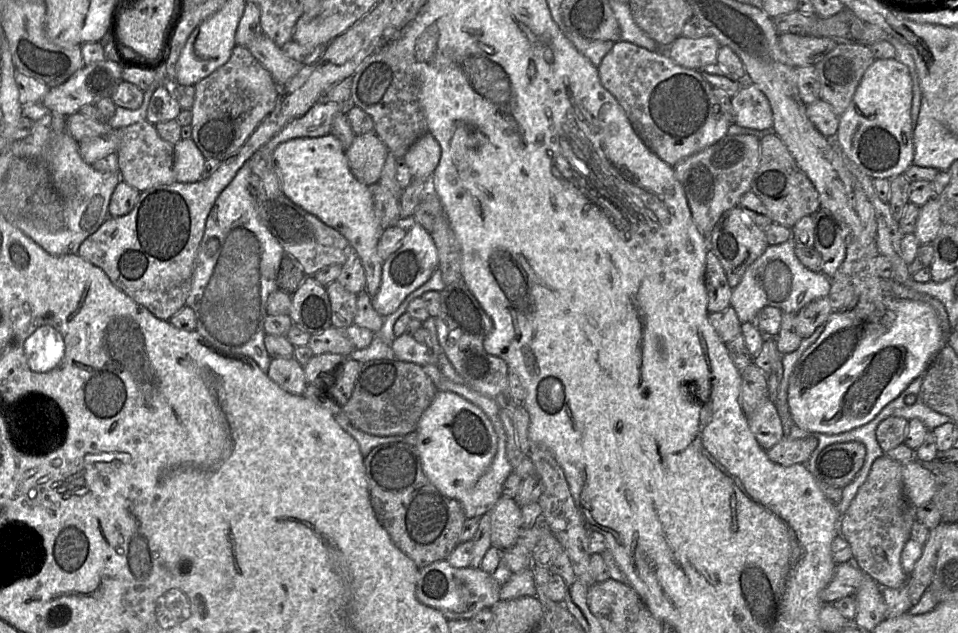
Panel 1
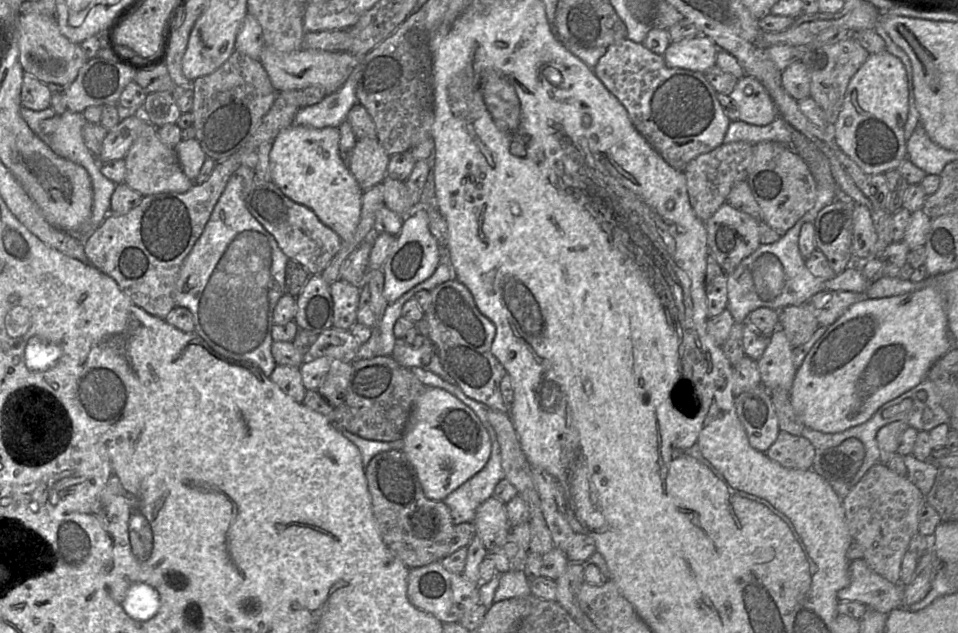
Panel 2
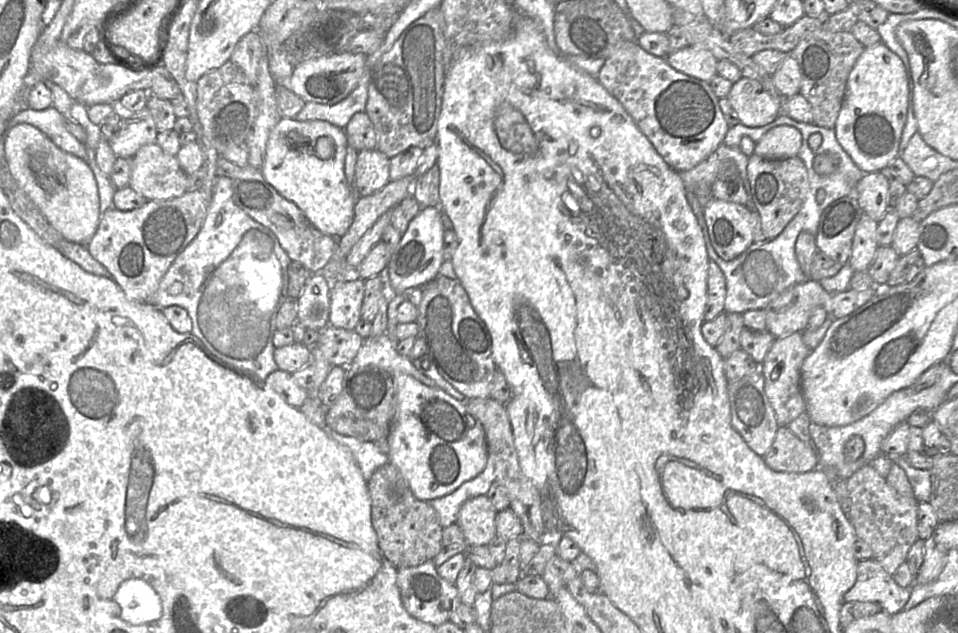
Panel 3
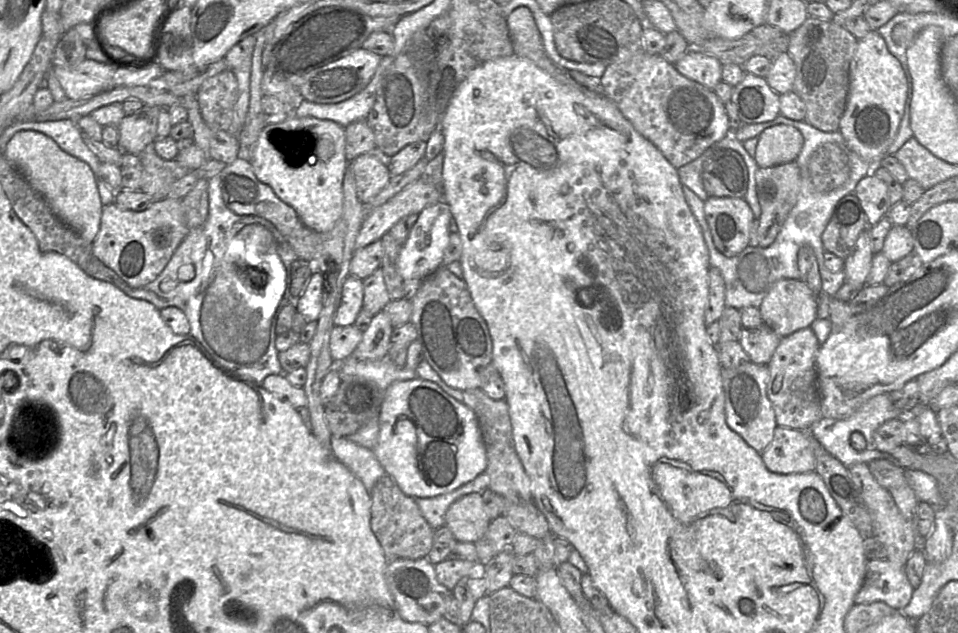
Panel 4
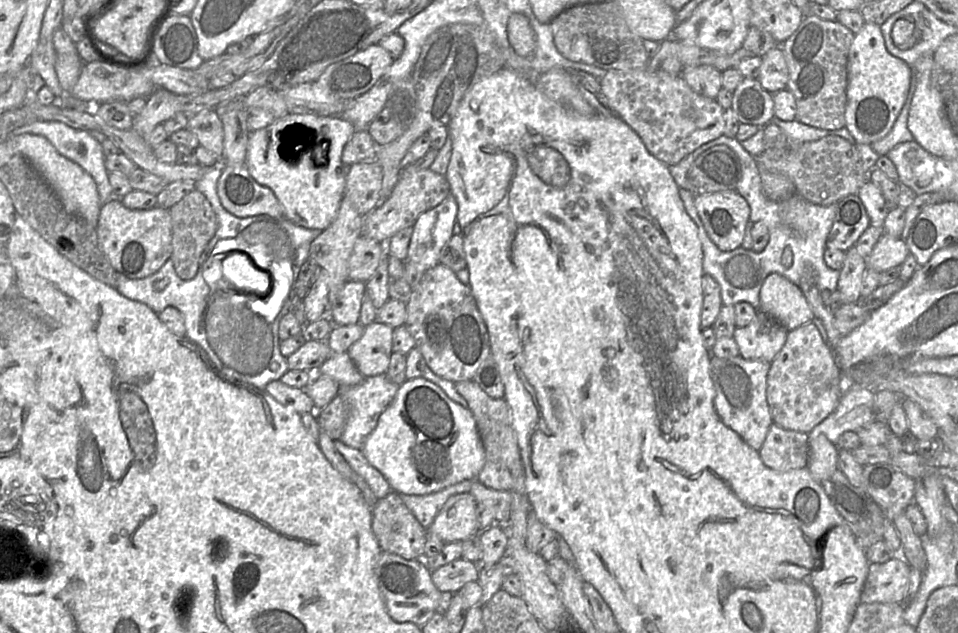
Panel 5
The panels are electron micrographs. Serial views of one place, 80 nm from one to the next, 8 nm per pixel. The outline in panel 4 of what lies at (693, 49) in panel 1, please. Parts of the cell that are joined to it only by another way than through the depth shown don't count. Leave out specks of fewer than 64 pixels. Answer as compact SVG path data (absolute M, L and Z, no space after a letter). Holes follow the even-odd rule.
M687 51L675 64L675 69L686 78L714 90L722 80L720 62L705 53Z

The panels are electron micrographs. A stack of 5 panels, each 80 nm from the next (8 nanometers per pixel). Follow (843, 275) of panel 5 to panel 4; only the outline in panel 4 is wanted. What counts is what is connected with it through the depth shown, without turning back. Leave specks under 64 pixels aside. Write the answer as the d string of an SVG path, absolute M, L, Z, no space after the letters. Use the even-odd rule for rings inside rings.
M866 229L860 233L852 252L844 260L845 283L858 288L866 286L873 256L869 231Z

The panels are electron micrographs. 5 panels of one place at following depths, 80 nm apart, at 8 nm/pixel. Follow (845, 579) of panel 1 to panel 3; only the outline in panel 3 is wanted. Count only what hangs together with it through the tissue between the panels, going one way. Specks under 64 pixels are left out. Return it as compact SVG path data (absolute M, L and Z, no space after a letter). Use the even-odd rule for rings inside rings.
M874 559L858 562L857 580L845 595L845 601L868 601L881 605L890 616L904 610L911 596L911 588L899 586Z

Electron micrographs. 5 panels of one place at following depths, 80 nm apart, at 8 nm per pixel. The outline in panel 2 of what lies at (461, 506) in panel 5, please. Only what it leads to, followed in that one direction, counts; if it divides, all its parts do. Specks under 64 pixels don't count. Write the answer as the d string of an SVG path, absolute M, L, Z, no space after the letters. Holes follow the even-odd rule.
M490 497L479 505L472 521L487 551L501 551L511 531L505 504Z

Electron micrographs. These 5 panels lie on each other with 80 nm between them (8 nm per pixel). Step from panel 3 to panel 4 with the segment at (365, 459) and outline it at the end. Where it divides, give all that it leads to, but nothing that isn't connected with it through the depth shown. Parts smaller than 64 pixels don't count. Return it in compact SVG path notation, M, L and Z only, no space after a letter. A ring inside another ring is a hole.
M331 437L331 451L357 478L370 493L374 485L386 475L373 450L365 448L348 438Z

